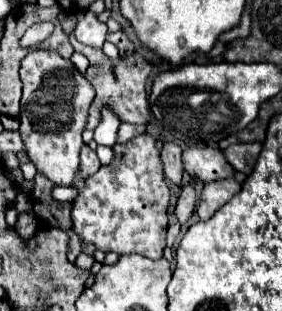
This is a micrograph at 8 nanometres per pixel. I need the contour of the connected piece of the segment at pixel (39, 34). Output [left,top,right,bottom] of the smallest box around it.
[22,22,53,47]

